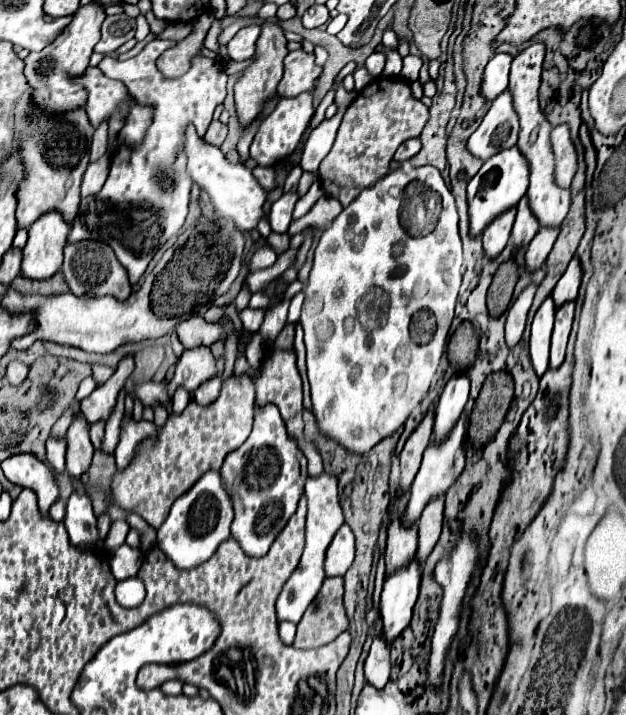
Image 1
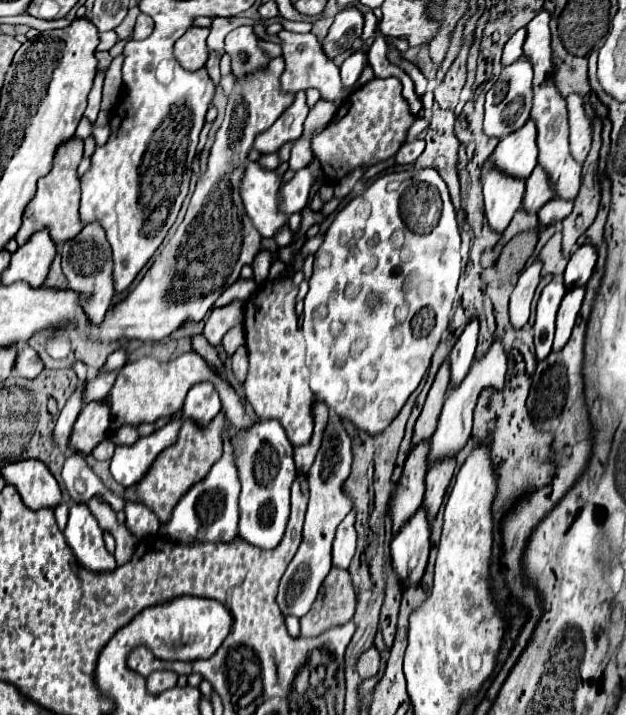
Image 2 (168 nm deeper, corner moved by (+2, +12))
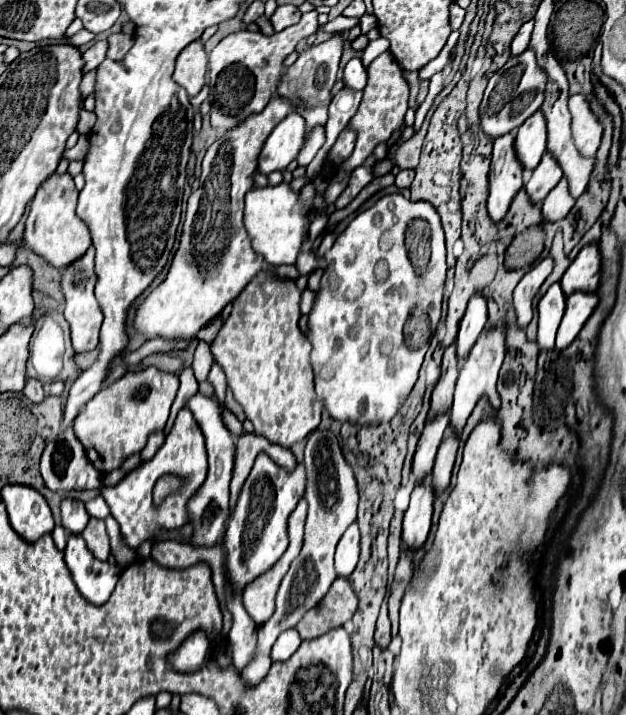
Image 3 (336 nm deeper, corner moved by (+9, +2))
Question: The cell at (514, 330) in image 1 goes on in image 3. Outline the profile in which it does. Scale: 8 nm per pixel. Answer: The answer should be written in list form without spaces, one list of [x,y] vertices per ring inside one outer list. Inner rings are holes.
[[[547,256],[535,268],[531,268],[521,278],[521,282],[517,284],[515,294],[513,294],[513,304],[515,304],[515,312],[517,312],[517,324],[521,328],[527,328],[527,324],[531,322],[531,318],[533,318],[533,298],[551,272],[553,272],[553,258]]]

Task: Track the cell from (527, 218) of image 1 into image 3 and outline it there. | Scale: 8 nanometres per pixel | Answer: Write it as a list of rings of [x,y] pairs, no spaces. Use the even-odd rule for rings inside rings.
[[[543,154],[539,166],[533,170],[531,180],[527,182],[527,194],[531,198],[531,202],[541,202],[545,200],[545,196],[557,186],[557,182],[561,180],[563,170],[561,166],[557,166],[557,160],[551,154]]]

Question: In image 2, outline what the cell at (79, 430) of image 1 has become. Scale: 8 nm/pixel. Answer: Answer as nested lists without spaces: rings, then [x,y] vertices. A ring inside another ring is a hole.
[[[68,452],[62,470],[62,480],[74,502],[88,502],[92,496],[102,496],[116,512],[124,510],[124,498],[114,496],[102,484],[102,480],[92,472],[92,468],[86,464],[86,458],[80,456],[80,452]]]

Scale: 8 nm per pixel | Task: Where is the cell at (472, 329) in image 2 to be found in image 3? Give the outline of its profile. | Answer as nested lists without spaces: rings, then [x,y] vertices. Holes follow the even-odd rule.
[[[477,294],[469,300],[467,312],[465,312],[461,326],[459,326],[459,336],[457,336],[459,362],[463,362],[463,358],[469,354],[471,346],[475,344],[481,330],[485,328],[485,322],[487,322],[487,298]]]

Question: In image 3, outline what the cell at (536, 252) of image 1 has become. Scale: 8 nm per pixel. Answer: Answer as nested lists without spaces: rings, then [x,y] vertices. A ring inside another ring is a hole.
[[[561,178],[561,182],[549,192],[549,196],[543,202],[543,216],[545,220],[563,220],[569,210],[573,208],[575,198],[569,194],[567,178]]]

